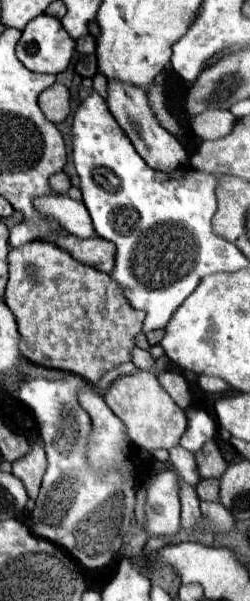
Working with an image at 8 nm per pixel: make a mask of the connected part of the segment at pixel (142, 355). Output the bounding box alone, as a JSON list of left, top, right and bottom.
[131,348,157,370]

